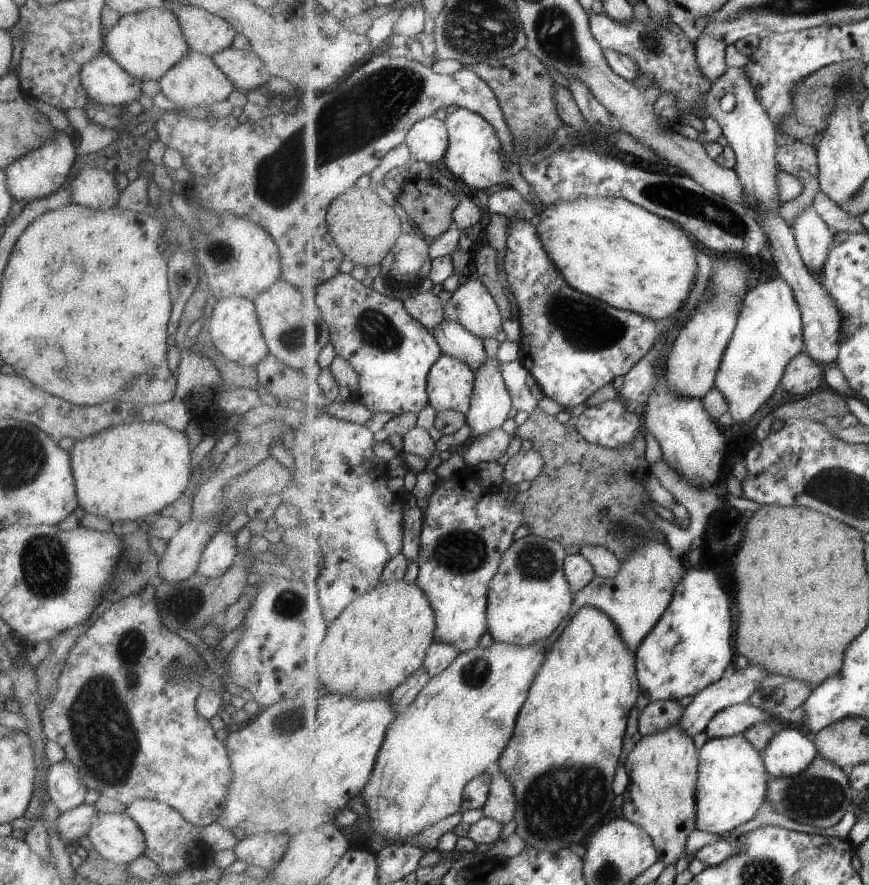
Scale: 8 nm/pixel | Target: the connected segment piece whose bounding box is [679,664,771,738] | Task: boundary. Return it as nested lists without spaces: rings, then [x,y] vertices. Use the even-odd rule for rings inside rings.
[[[749,664],[744,669],[739,669],[729,678],[722,678],[716,683],[709,685],[705,690],[696,694],[691,704],[684,710],[683,718],[679,724],[687,731],[687,734],[695,738],[701,732],[706,731],[711,719],[724,708],[745,703],[751,698],[754,690],[769,676],[770,672],[759,668],[757,665]]]

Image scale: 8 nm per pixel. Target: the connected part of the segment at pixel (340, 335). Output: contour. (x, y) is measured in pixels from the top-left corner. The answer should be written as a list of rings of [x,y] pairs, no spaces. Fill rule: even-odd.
[[[347,268],[319,285],[315,293],[324,321],[330,326],[332,342],[329,354],[346,358],[359,373],[359,392],[354,394],[353,400],[366,406],[374,414],[391,412],[394,416],[409,411],[418,413],[430,404],[428,376],[444,351],[436,335],[407,310],[402,298],[388,297],[374,286],[365,286],[363,282],[355,280]]]

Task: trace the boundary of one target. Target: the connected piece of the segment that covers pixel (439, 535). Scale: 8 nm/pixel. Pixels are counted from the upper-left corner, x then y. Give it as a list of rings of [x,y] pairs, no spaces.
[[[453,476],[449,480],[443,480],[443,484],[436,488],[428,499],[428,506],[424,511],[424,527],[422,530],[422,547],[420,555],[417,558],[419,564],[419,571],[417,576],[418,585],[421,587],[421,590],[424,590],[424,593],[428,596],[429,602],[432,604],[436,612],[436,642],[447,643],[453,646],[456,646],[461,653],[465,651],[474,649],[479,644],[481,636],[489,631],[488,623],[488,594],[491,589],[491,582],[493,577],[496,576],[499,565],[501,564],[502,558],[506,553],[506,550],[515,542],[515,532],[517,528],[524,524],[524,507],[517,503],[516,500],[513,500],[510,496],[506,497],[501,496],[498,489],[487,488],[482,484],[477,484],[475,480],[469,480],[471,482],[471,488],[467,488],[467,482],[463,478],[457,478]]]

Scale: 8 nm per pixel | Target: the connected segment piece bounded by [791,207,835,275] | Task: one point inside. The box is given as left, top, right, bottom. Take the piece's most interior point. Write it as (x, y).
(814, 237)

